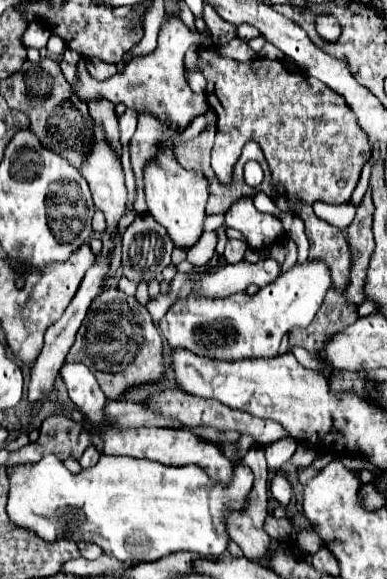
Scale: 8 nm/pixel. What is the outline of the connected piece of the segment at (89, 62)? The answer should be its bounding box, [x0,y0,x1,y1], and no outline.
[84,59,116,79]

